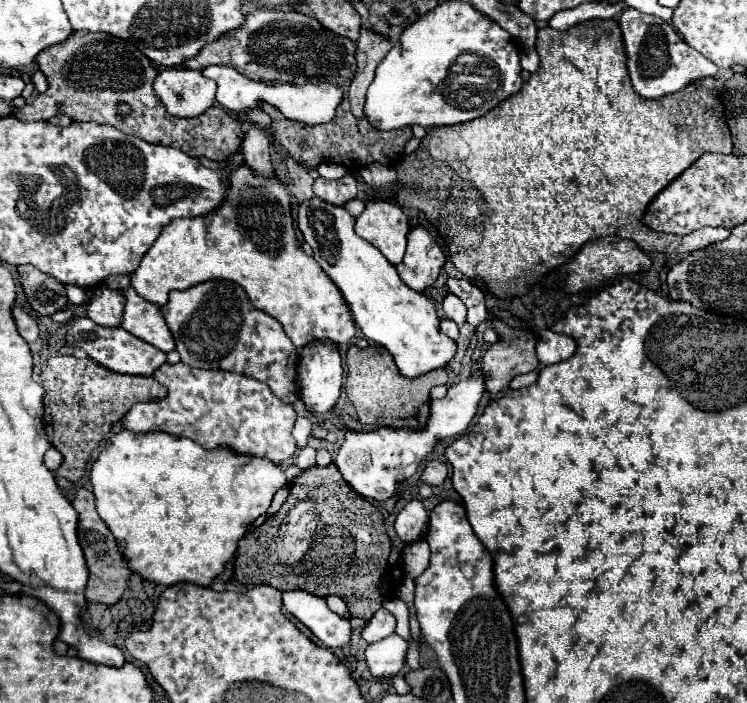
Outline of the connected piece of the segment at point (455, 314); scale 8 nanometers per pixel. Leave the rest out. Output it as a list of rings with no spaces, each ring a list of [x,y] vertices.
[[[444,294],[442,298],[442,308],[446,312],[448,318],[452,318],[458,326],[462,326],[466,322],[466,306],[462,304],[462,300],[454,294]]]

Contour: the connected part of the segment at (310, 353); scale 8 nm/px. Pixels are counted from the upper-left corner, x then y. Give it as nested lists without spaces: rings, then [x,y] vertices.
[[[316,340],[302,348],[298,358],[298,388],[300,388],[298,396],[310,412],[322,414],[336,404],[336,398],[340,396],[340,388],[342,388],[342,358],[334,342]]]

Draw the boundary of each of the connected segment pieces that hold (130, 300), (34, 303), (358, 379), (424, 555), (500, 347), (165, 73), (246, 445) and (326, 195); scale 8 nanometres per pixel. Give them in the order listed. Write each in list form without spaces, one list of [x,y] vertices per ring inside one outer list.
[[[131,286],[121,289],[121,292],[126,296],[126,304],[120,326],[140,340],[154,344],[162,352],[174,350],[174,340],[168,326],[164,324],[160,308],[138,296]]]
[[[18,266],[18,276],[30,306],[38,314],[48,316],[52,312],[66,308],[68,298],[66,298],[64,284],[60,280],[40,272],[34,266]]]
[[[350,346],[346,352],[346,396],[356,406],[358,420],[364,426],[388,426],[388,428],[404,428],[404,430],[422,430],[430,416],[430,388],[437,385],[445,385],[448,382],[448,374],[444,368],[439,368],[416,378],[416,380],[404,380],[400,376],[390,352],[382,346],[370,346],[370,348],[358,348]]]
[[[418,540],[412,544],[406,544],[402,550],[402,568],[404,574],[412,580],[416,580],[420,576],[420,572],[424,572],[430,564],[430,546],[426,540]]]
[[[500,320],[492,322],[492,328],[500,332],[502,340],[498,344],[492,344],[482,358],[482,370],[486,374],[486,390],[492,396],[500,396],[512,382],[514,376],[518,374],[526,374],[532,372],[540,366],[538,358],[536,358],[536,334],[530,330],[520,330],[520,328],[510,328]]]
[[[166,68],[156,76],[154,90],[156,90],[156,96],[162,100],[162,104],[166,106],[166,110],[172,116],[180,116],[180,118],[200,116],[202,112],[206,112],[216,104],[216,82],[204,78],[200,70]]]
[[[164,362],[153,377],[168,388],[168,396],[158,402],[134,404],[124,416],[124,428],[132,432],[160,430],[190,438],[204,448],[224,444],[236,452],[264,456],[276,464],[284,464],[296,454],[296,440],[292,438],[296,410],[292,404],[278,400],[264,382],[226,370],[192,368],[184,362]]]
[[[348,172],[344,178],[338,180],[326,180],[326,178],[318,178],[314,182],[314,194],[332,204],[332,206],[342,206],[344,202],[356,198],[358,194],[358,180]]]

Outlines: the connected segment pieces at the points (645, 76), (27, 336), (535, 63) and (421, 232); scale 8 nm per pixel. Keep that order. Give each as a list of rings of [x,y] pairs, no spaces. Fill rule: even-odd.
[[[624,10],[620,16],[620,30],[628,56],[626,66],[630,72],[632,88],[644,100],[656,100],[666,94],[674,94],[684,86],[704,78],[712,78],[718,72],[718,66],[702,56],[698,50],[690,48],[670,22],[666,28],[666,24],[656,16],[646,16],[638,10]]]
[[[14,306],[12,308],[12,316],[14,316],[14,322],[16,322],[16,330],[18,334],[26,340],[26,342],[34,342],[38,338],[38,326],[34,322],[34,318],[24,312],[20,306]]]
[[[531,49],[521,53],[520,63],[522,69],[527,70],[530,73],[534,73],[538,70],[538,66],[540,66],[540,58],[538,58],[536,50]]]
[[[418,226],[408,234],[408,248],[404,260],[396,266],[400,278],[416,292],[422,292],[426,286],[434,284],[442,264],[446,262],[440,244],[432,234]]]

